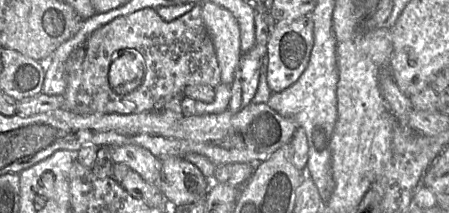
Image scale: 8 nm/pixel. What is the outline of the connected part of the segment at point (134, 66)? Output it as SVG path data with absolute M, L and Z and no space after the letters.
M124 51L110 65L108 81L118 95L126 95L137 89L145 75L143 57L136 51Z

